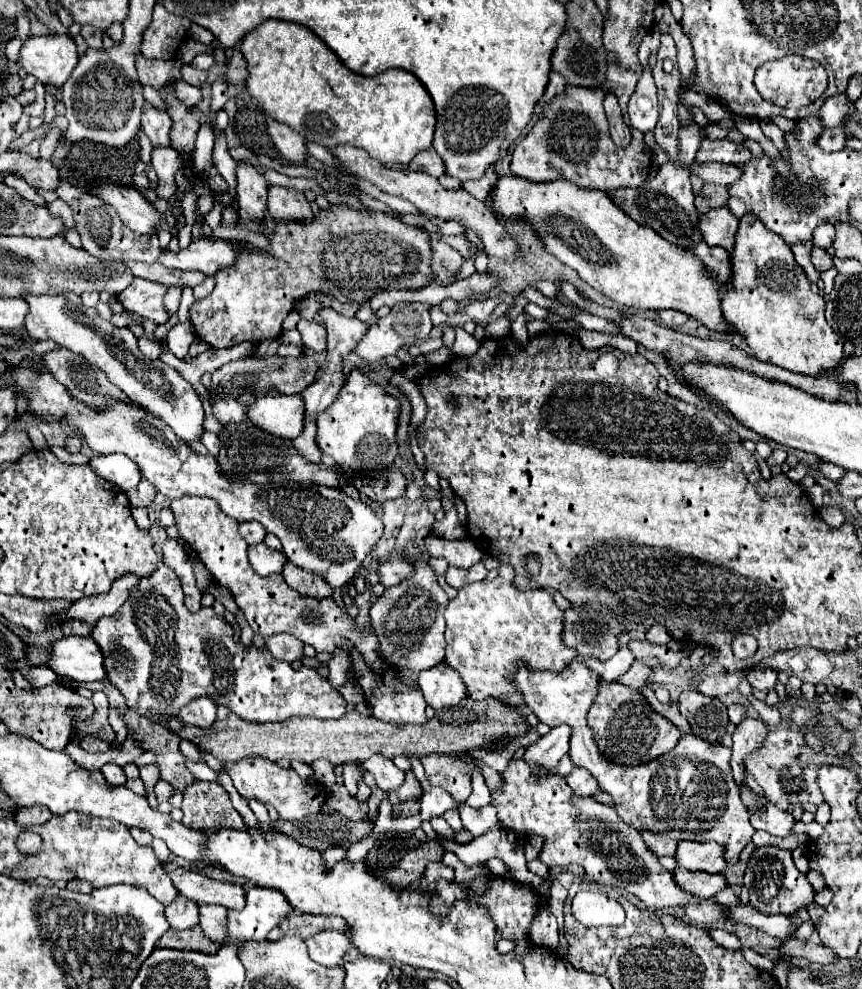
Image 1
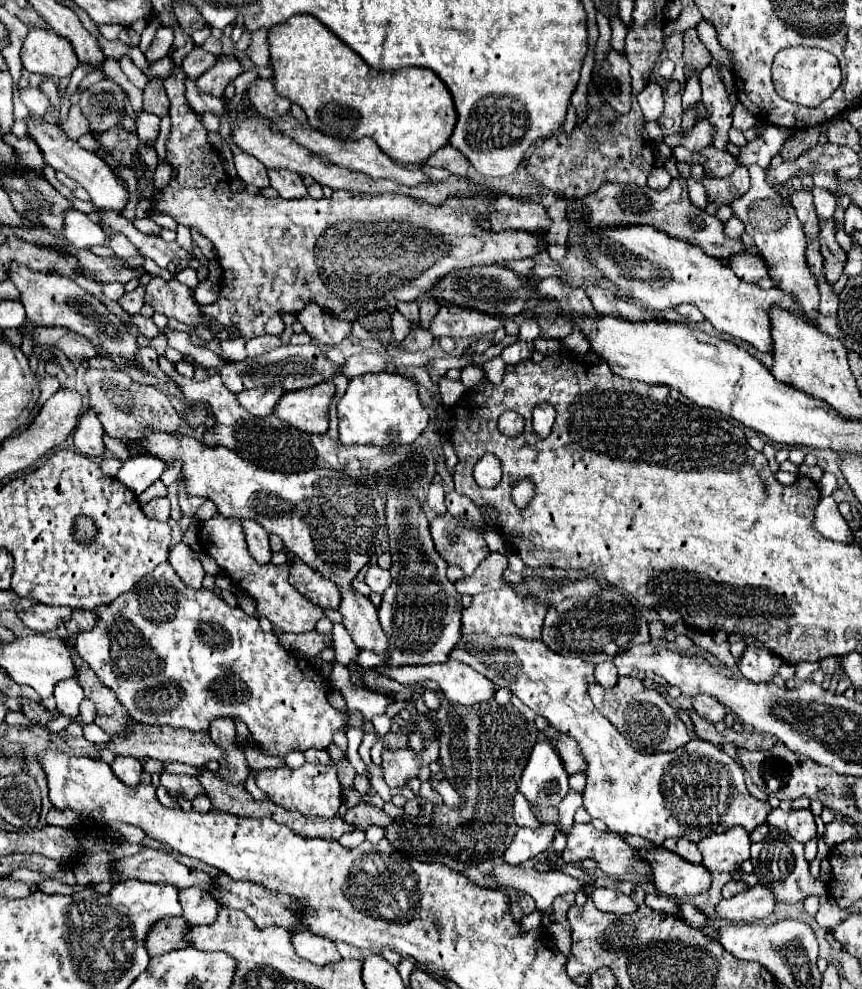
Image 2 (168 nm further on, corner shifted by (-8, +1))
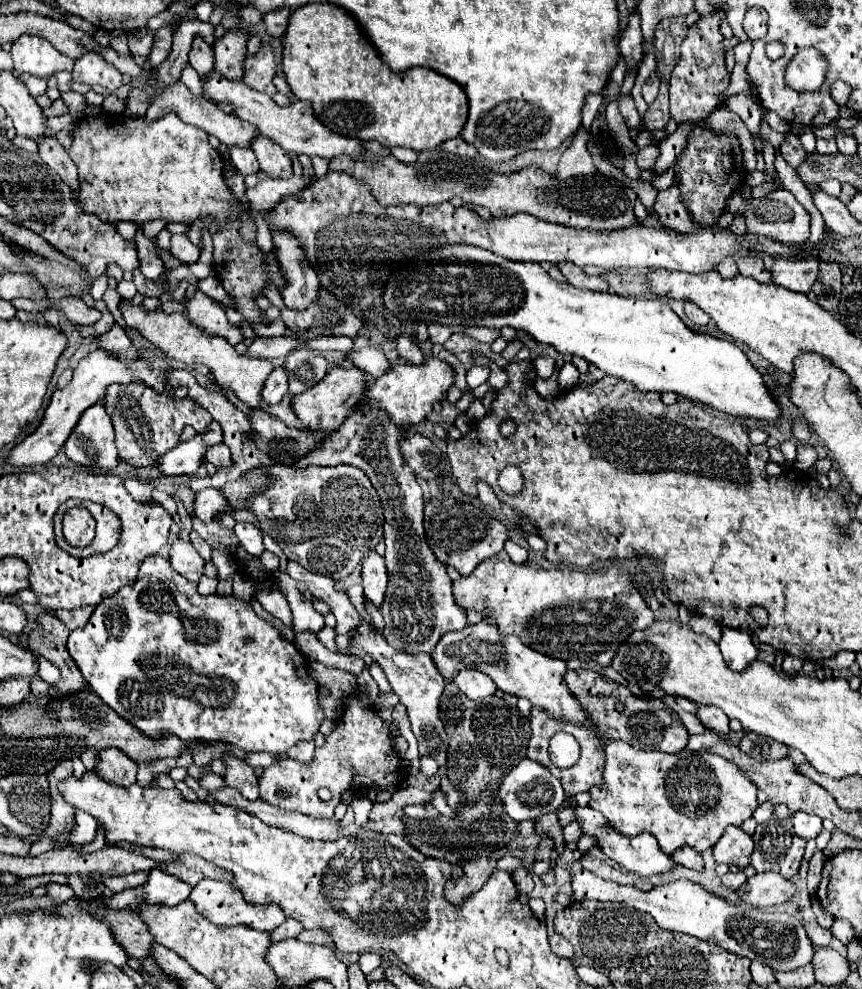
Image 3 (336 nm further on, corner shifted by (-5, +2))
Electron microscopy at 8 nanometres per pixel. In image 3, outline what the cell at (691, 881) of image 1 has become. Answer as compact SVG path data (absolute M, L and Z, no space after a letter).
M577 807L575 813L577 813L577 821L581 821L583 833L595 835L597 841L599 841L601 851L603 851L609 859L617 861L625 871L629 871L629 873L633 873L633 875L639 875L639 877L651 877L651 875L663 875L663 873L675 871L677 863L675 863L667 853L663 853L663 851L659 849L655 837L651 837L649 833L641 833L641 835L637 835L637 837L623 837L621 833L617 833L617 831L603 819L603 815L595 813L591 807Z

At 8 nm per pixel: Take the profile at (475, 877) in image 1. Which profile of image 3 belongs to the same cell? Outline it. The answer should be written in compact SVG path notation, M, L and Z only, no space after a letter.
M581 869L571 879L575 901L619 901L637 911L645 911L655 917L657 925L669 931L679 931L685 935L693 935L707 943L719 945L737 957L747 957L751 961L759 961L769 965L773 971L795 971L807 965L813 959L813 943L807 937L805 927L799 919L787 913L769 913L761 909L751 909L747 905L727 905L715 895L707 893L701 885L691 881L673 881L661 887L653 887L653 891L643 893L631 885L619 885L613 881L605 881Z

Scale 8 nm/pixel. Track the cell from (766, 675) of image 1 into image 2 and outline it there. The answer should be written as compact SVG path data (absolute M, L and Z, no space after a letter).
M752 644L746 646L738 662L740 674L752 682L770 682L778 674L780 666L782 658L778 658L764 646L752 646Z

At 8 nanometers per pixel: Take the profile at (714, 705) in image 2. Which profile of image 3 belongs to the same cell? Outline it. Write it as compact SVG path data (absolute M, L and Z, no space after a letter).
M697 705L697 719L707 727L707 729L715 729L721 735L729 731L729 719L727 715L713 705Z

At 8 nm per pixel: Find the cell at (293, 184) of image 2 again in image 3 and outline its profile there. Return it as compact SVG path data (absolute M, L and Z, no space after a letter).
M259 137L251 145L251 149L261 163L261 171L267 173L271 179L289 179L293 175L289 153L283 153L283 149L279 149L279 145L273 145L271 139Z

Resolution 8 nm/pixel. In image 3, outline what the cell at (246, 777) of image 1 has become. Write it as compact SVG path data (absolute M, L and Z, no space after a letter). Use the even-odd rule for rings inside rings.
M353 693L345 699L345 713L337 721L333 733L327 737L327 743L315 751L315 759L309 765L297 763L289 757L275 761L259 777L259 791L261 799L275 807L325 819L333 815L335 807L341 801L343 791L371 787L371 785L377 787L379 791L395 789L405 777L407 777L405 761L395 755L391 747L389 729L383 725L377 711L363 705L357 693ZM321 787L327 787L333 793L329 801L319 799L317 791Z

